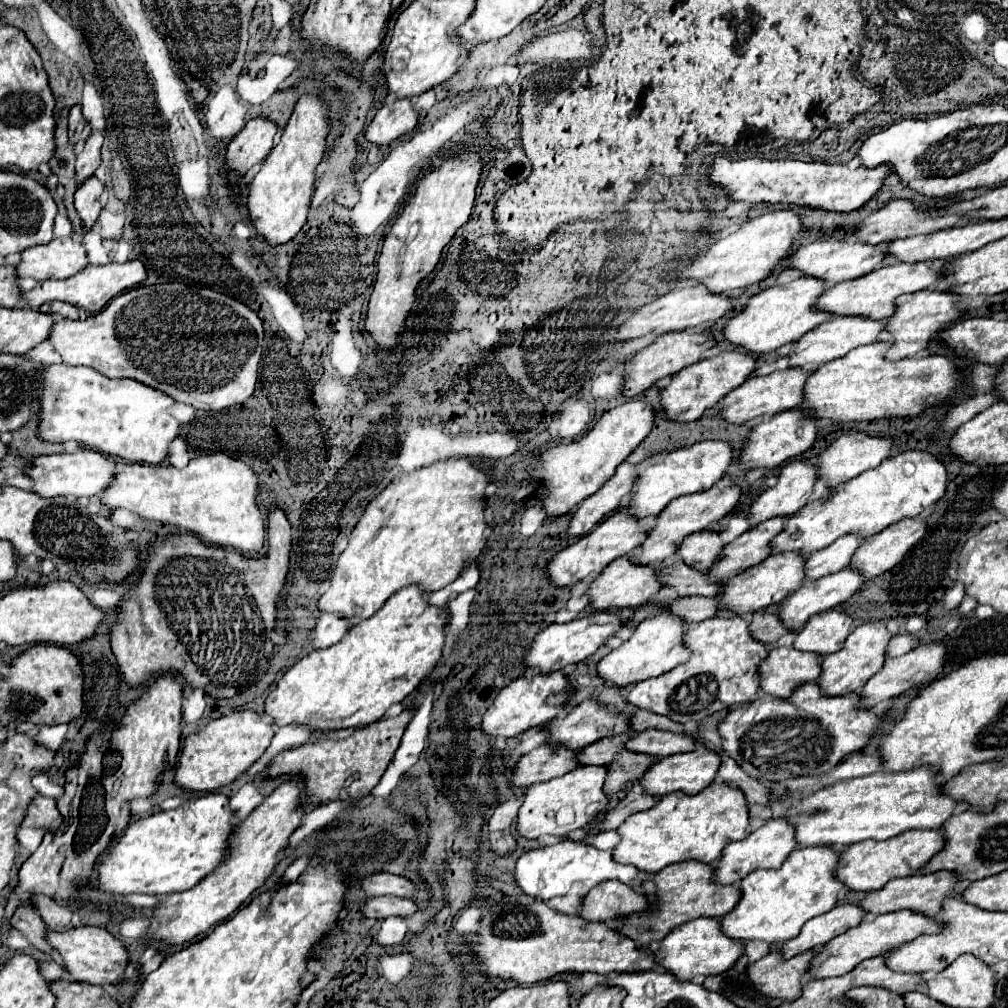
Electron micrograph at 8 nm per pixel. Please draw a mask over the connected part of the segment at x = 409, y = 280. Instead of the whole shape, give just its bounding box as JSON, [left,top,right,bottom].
[365,150,483,350]

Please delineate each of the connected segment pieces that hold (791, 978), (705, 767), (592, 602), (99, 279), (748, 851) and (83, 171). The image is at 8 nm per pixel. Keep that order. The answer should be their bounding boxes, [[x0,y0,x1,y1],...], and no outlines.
[[747,950,813,1000],[637,748,721,796],[587,556,659,610],[21,260,147,312],[713,820,797,884],[75,130,103,186]]

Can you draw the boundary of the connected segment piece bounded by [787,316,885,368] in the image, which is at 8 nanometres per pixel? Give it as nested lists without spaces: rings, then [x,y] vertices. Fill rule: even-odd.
[[[835,316],[821,326],[809,330],[801,340],[797,340],[797,346],[793,352],[787,354],[789,366],[791,368],[817,368],[829,360],[845,356],[849,350],[865,344],[877,342],[885,332],[885,322],[879,320],[869,320],[869,318],[859,318],[859,316]]]

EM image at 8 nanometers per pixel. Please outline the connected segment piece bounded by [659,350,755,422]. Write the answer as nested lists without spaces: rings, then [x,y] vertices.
[[[729,350],[719,352],[711,358],[697,362],[695,366],[687,366],[677,372],[667,388],[661,390],[661,412],[673,422],[691,422],[703,416],[703,410],[713,408],[725,394],[741,386],[751,372],[755,370],[755,360],[743,350]]]

